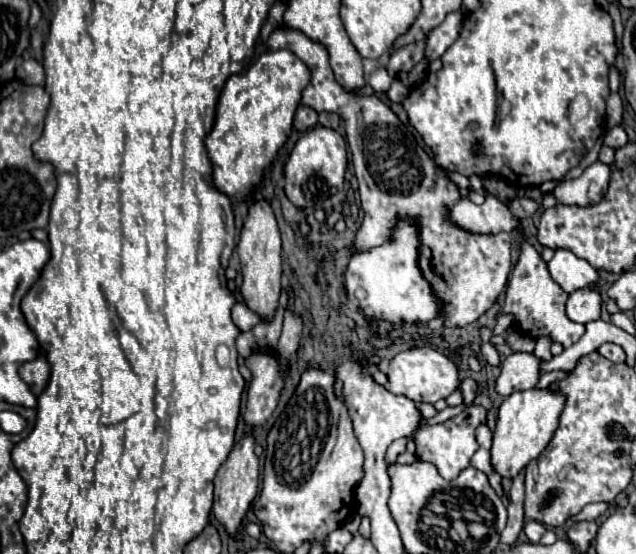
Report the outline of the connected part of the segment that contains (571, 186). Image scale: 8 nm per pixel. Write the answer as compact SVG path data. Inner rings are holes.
M595 161L581 173L581 177L559 183L553 195L557 197L557 203L565 205L579 205L579 207L595 205L607 193L609 175L611 175L609 165Z

